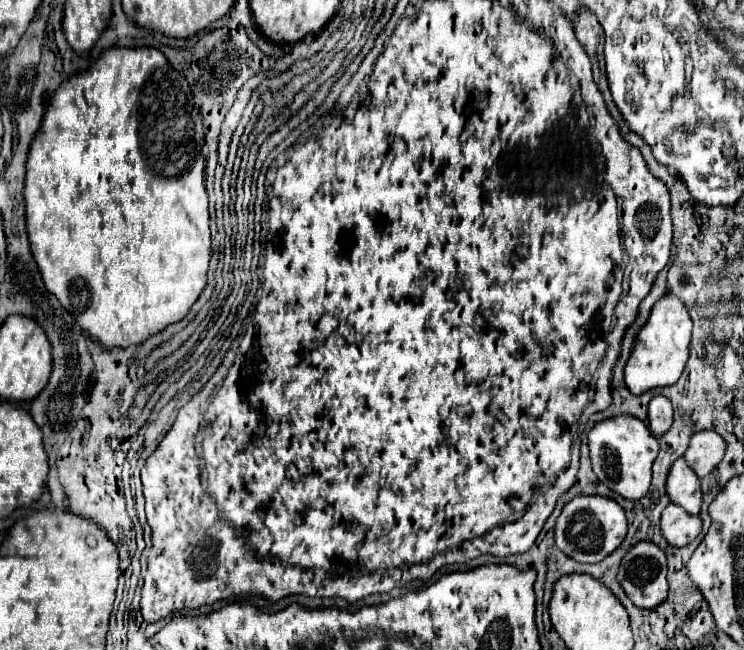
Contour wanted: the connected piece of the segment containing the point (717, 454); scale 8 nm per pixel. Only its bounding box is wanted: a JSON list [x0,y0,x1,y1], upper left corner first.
[683,430,725,478]

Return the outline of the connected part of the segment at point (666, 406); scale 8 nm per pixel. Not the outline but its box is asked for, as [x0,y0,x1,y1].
[649,396,673,436]

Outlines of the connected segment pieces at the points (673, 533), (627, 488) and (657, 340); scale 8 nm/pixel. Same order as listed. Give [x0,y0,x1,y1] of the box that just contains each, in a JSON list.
[[659,504,701,548],[589,414,657,500],[625,296,691,394]]

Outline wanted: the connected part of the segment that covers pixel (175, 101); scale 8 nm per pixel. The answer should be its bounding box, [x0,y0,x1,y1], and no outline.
[25,46,211,348]

